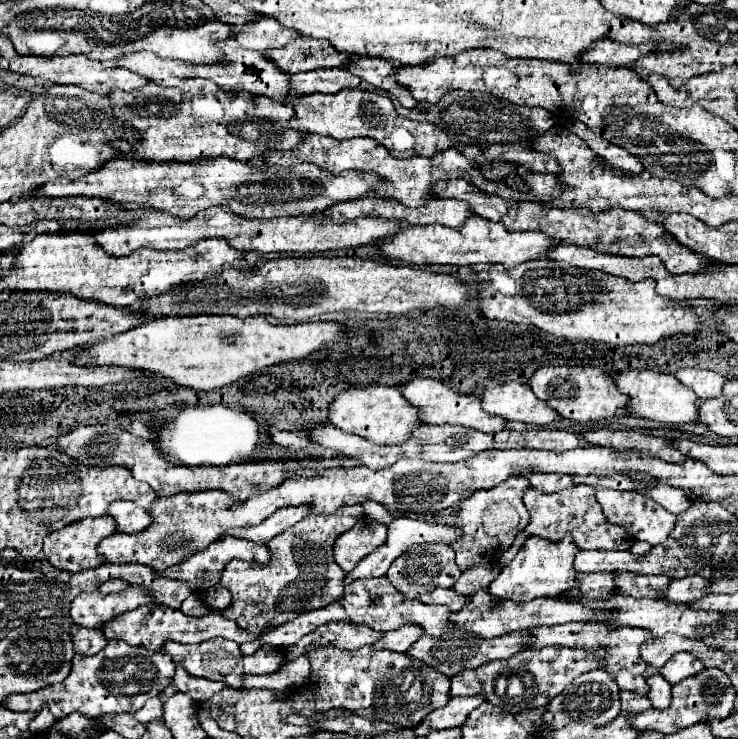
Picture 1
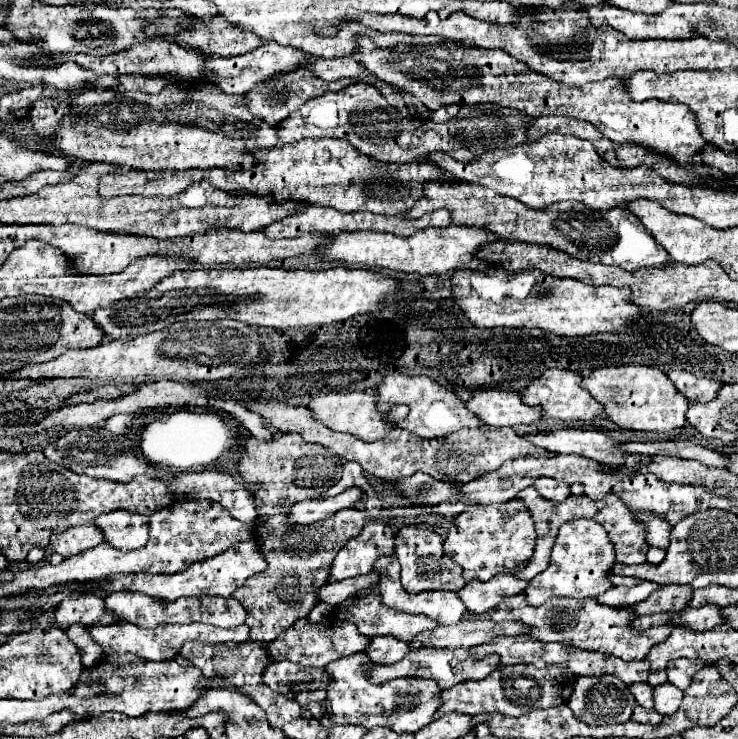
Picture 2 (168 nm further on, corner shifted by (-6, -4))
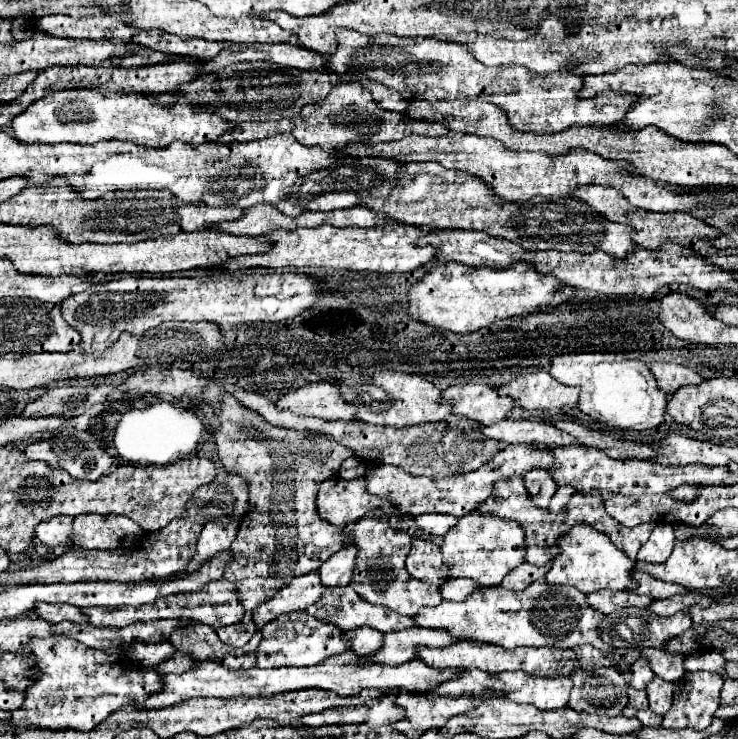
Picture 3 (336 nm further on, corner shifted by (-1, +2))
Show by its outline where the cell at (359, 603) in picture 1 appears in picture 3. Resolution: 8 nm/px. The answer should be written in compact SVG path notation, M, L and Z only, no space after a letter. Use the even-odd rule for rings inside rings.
M351 586L327 588L323 592L323 596L317 600L317 604L311 604L311 608L307 608L307 612L311 616L315 616L317 620L325 620L325 622L331 622L331 624L339 624L339 628L343 628L345 632L347 630L353 630L353 628L359 628L359 626L369 626L369 628L375 628L375 630L387 634L387 632L399 632L403 628L415 626L415 622L409 616L399 616L397 612L389 612L383 606L369 604L367 600L363 600L361 596L357 596L357 592Z

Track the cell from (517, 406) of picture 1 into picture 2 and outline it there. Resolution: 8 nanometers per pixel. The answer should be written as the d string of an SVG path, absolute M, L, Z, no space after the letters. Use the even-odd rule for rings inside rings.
M494 388L474 390L466 406L490 428L532 424L542 416L538 406L526 406L518 394Z

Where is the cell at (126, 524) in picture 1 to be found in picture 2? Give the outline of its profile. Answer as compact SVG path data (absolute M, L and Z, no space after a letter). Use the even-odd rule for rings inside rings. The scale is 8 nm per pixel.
M116 510L116 512L100 514L94 526L102 530L104 540L116 550L130 552L140 546L146 546L148 542L150 522L148 522L148 516L142 516L142 514Z

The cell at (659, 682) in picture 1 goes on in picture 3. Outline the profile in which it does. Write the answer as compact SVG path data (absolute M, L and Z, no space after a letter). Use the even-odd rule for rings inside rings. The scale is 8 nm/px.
M655 676L647 686L647 696L649 696L649 708L655 714L663 716L673 704L673 684Z

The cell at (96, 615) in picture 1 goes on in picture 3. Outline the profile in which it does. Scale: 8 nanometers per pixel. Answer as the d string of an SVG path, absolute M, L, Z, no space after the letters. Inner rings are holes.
M39 604L35 608L37 616L47 620L47 622L63 622L63 620L69 620L69 622L87 622L87 614L83 614L81 608L75 608L71 604Z

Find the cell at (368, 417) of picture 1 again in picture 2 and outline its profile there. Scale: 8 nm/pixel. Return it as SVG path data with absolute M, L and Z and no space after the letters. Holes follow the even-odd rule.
M328 392L328 394L316 396L308 404L308 410L312 412L312 416L316 420L326 424L328 428L332 428L336 432L348 432L348 434L358 436L360 440L366 440L366 442L374 442L376 438L388 434L394 428L394 422L408 416L408 406L394 406L392 412L388 414L388 418L382 418L380 412L376 410L376 398L366 392L348 392L348 394Z

